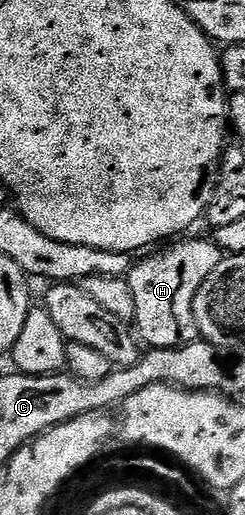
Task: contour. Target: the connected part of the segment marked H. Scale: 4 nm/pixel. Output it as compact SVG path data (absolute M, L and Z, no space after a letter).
M186 238L175 239L173 243L166 246L171 248L163 247L158 250L163 252L158 252L155 256L143 255L141 257L143 260L139 264L137 261L128 273L132 298L136 298L136 314L133 323L138 324L136 332L141 343L150 350L180 348L199 339L194 317L196 290L200 290L204 278L208 278L208 274L212 274L212 270L220 266L224 255L213 239L182 239Z

